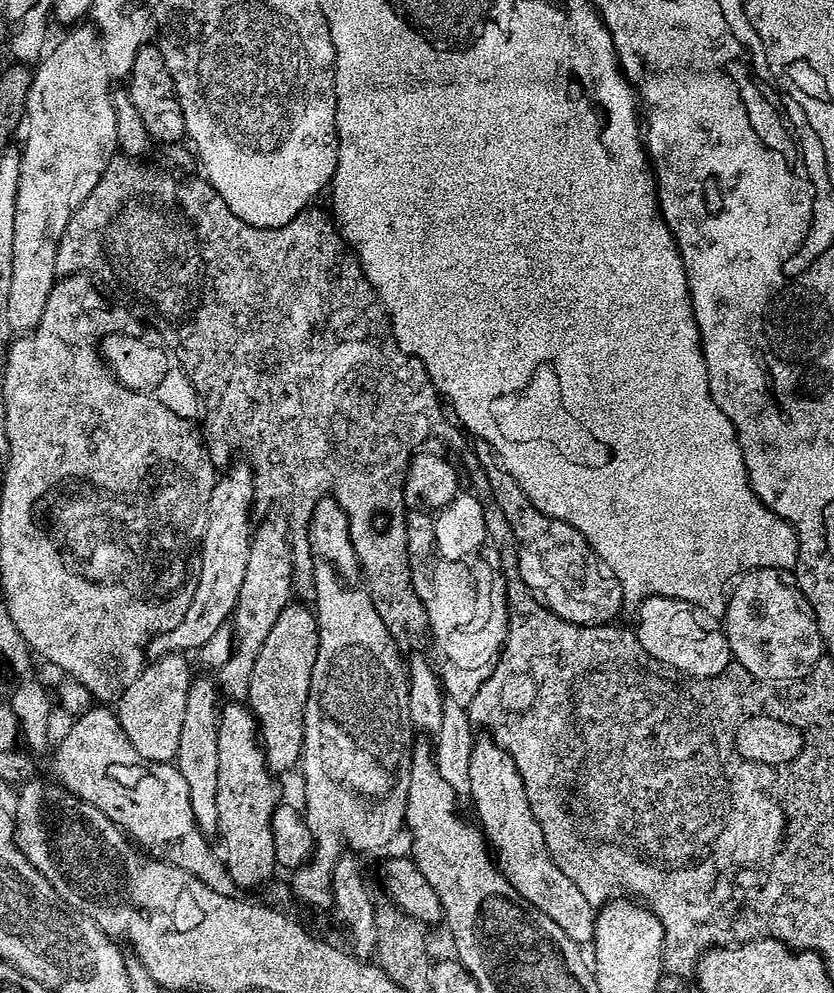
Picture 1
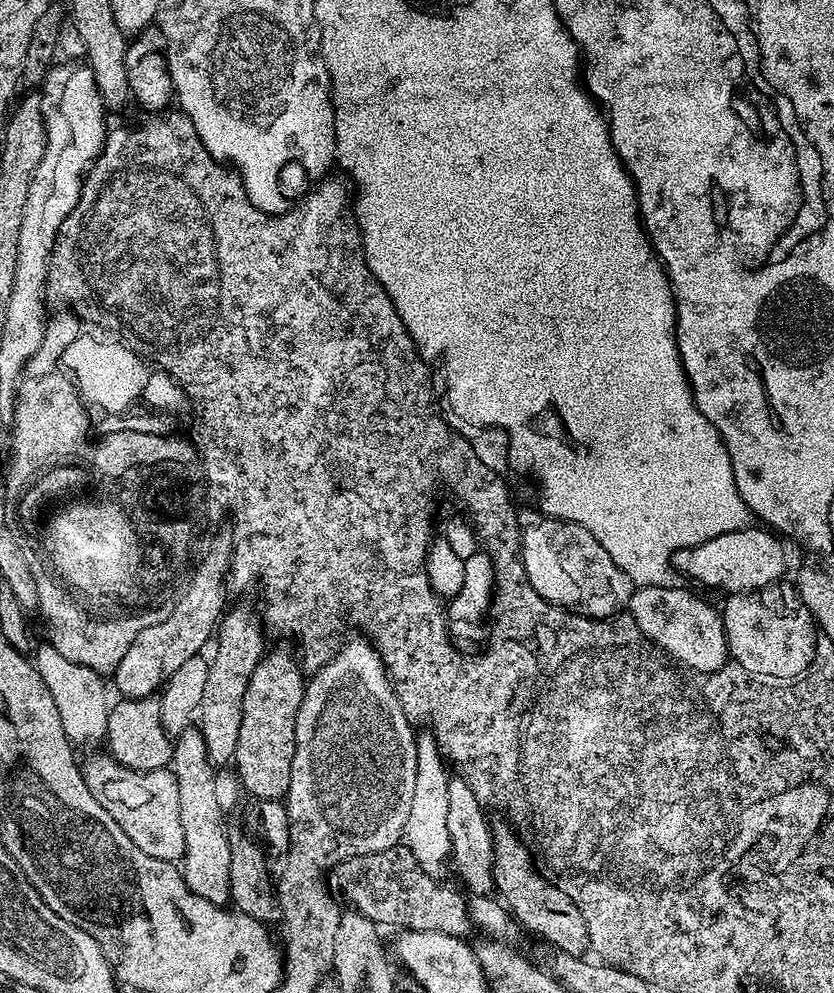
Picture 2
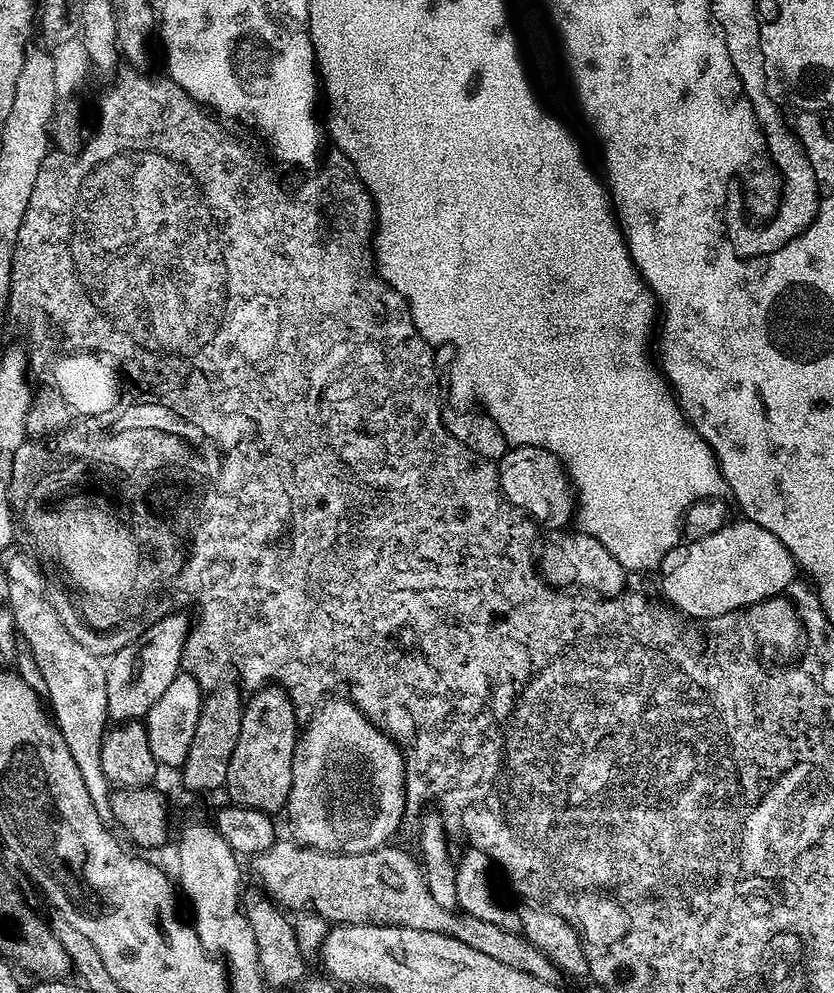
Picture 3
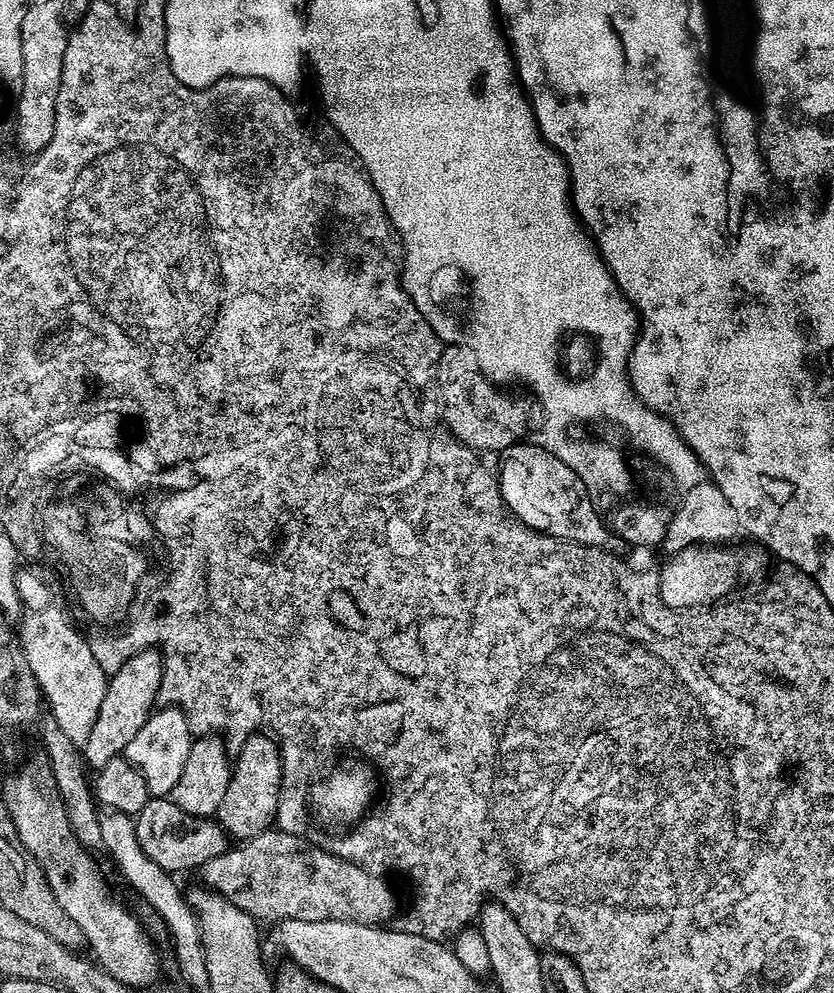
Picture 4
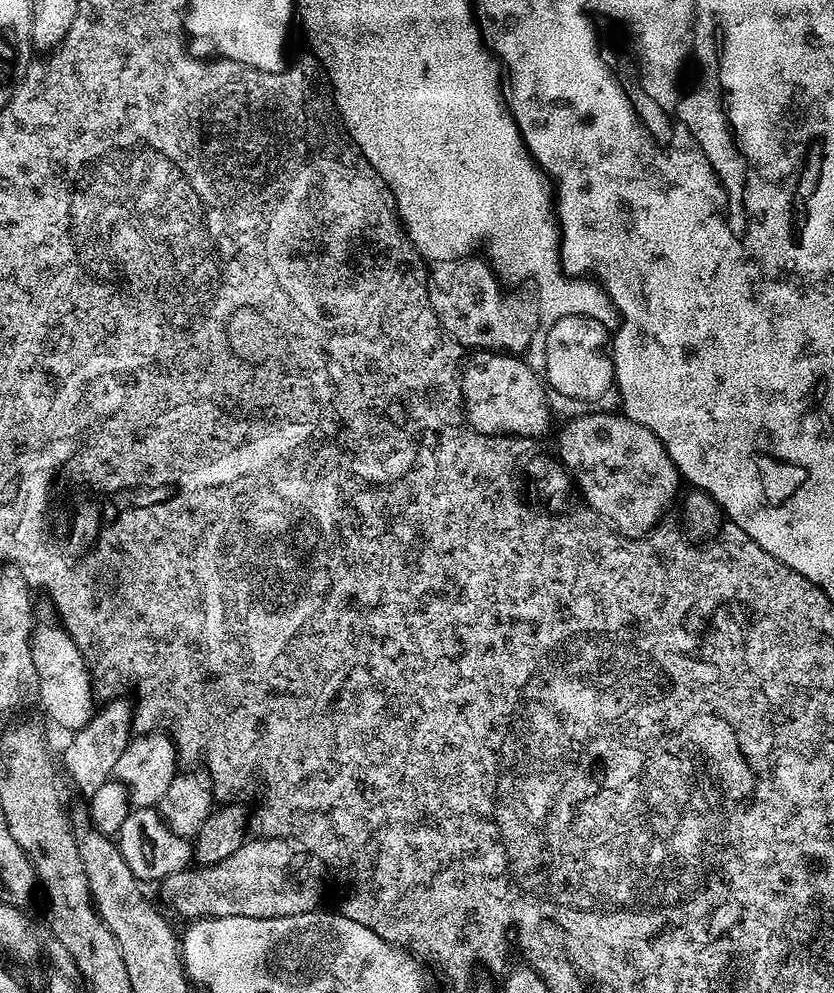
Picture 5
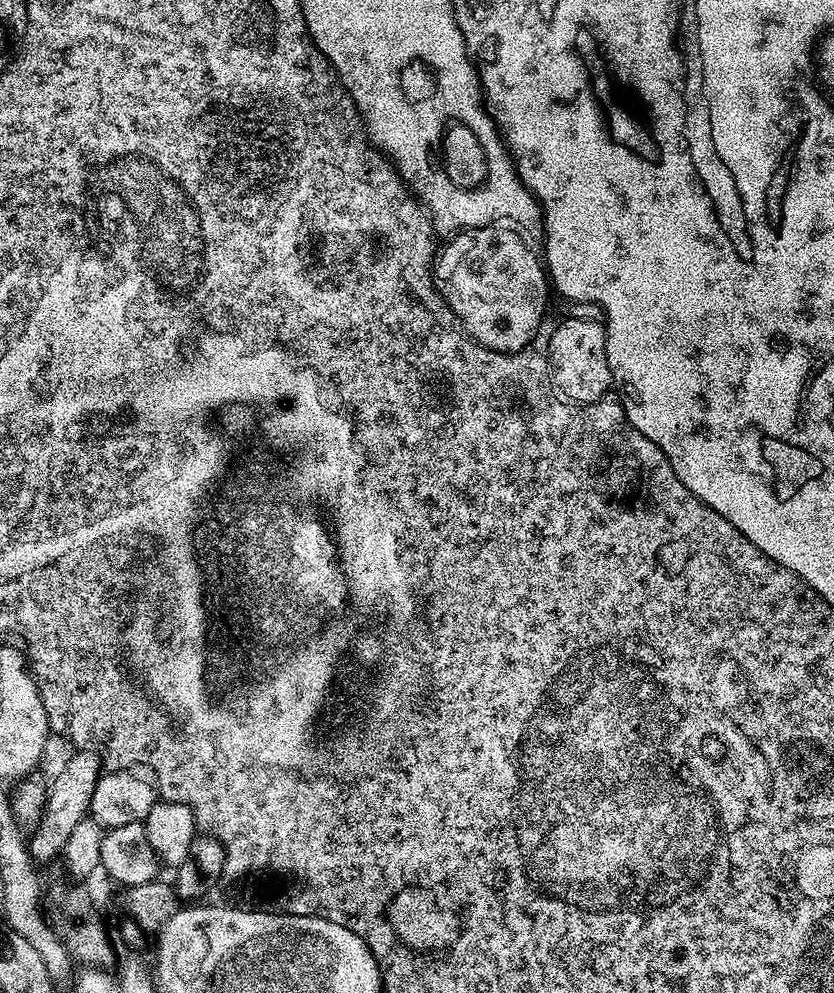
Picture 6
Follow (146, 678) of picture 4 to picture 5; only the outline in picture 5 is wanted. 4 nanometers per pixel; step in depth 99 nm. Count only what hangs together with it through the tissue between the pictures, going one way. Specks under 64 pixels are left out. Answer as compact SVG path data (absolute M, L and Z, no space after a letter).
M117 698L101 703L93 711L90 722L75 729L72 743L62 753L64 768L68 771L73 786L84 795L84 798L91 798L94 790L98 790L98 786L113 779L118 758L122 758L122 750L126 750L129 740L133 739L133 705L129 701L127 704L126 701L127 699Z

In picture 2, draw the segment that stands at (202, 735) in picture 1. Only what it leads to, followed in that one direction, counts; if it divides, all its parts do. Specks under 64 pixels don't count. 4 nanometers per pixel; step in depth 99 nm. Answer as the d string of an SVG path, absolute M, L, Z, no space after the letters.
M193 726L182 730L180 736L175 737L172 745L172 763L170 771L178 782L178 807L182 814L182 834L184 835L184 854L182 857L182 871L184 881L198 898L206 898L211 904L227 905L230 900L230 842L229 829L224 828L224 808L220 805L220 788L216 785L217 769L210 762L206 754L206 742L202 738L199 727Z

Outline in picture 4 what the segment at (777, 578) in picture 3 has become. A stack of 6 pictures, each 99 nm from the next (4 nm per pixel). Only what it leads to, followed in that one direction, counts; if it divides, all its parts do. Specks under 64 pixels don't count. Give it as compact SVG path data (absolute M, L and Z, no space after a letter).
M696 545L673 553L668 562L659 569L659 594L663 602L672 609L680 611L698 610L711 607L712 604L727 599L740 582L743 575L752 578L763 572L767 553L758 550L746 550L743 554L719 545Z

